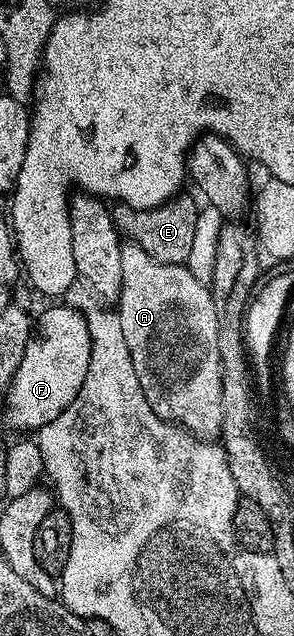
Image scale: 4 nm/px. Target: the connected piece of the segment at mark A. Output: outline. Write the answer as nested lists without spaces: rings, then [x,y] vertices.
[[[134,243],[121,244],[120,251],[122,253],[122,287],[118,298],[118,312],[122,323],[122,336],[126,338],[126,347],[130,347],[130,359],[134,363],[134,371],[138,375],[138,387],[142,387],[142,395],[146,395],[146,403],[150,403],[154,415],[158,415],[164,421],[171,421],[173,425],[179,425],[181,429],[191,433],[193,437],[201,439],[219,438],[221,436],[220,428],[223,423],[223,377],[218,347],[218,311],[215,310],[215,301],[212,298],[211,288],[207,284],[199,282],[191,274],[186,264],[171,265],[170,263],[162,263],[158,259],[146,255],[146,251],[142,251],[142,247],[138,247]]]

